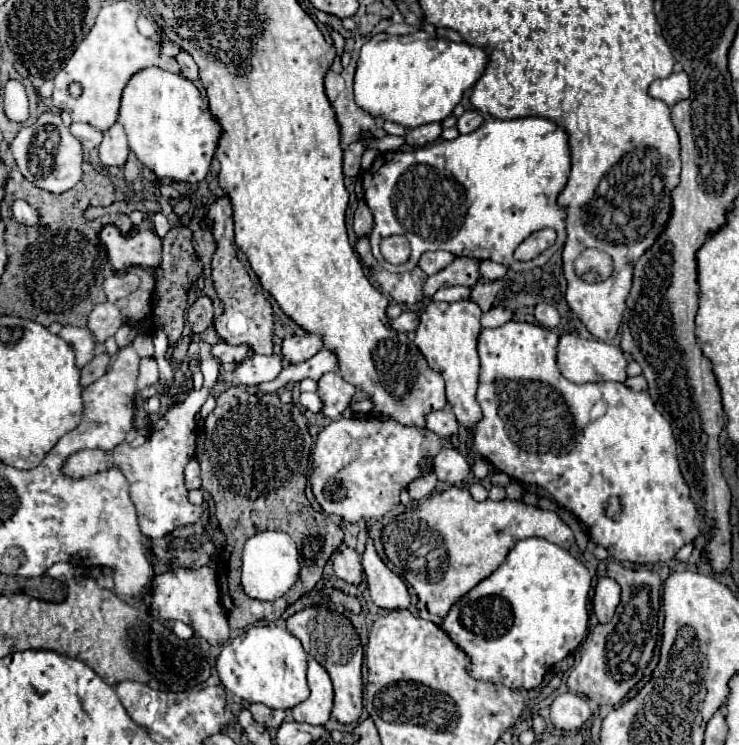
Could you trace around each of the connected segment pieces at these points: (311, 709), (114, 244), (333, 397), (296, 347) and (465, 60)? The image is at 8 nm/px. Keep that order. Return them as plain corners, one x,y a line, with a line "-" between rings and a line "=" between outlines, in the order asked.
314,659
308,661
308,687
310,697
292,709
294,721
324,725
330,719
330,709
334,705
334,691
330,685
330,675
=
106,225
100,239
106,245
108,259
116,271
126,270
130,265
154,269
162,261
162,241
154,229
122,235
114,225
=
338,371
322,375
318,381
318,395
324,401
324,415
336,419
352,401
356,389
=
306,333
304,337
294,335
290,339
284,339
282,355
290,363
302,363
302,361
314,357
314,353
318,353
322,347
324,347
324,343
322,343
320,335
314,335
314,333
=
426,31
404,37
378,33
360,49
354,77
356,103
374,117
410,129
426,123
440,123
462,101
462,95
476,85
478,77
482,77
486,61
488,53
484,49
432,37

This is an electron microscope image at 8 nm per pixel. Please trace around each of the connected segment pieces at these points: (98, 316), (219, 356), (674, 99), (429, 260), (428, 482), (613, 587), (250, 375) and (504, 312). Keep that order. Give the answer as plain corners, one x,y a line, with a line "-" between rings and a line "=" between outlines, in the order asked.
110,301
96,305
88,315
88,329
94,333
98,343
112,337
122,327
122,323
120,309
=
218,343
212,347
212,357
220,363
238,363
242,361
246,355
250,353
248,345
238,345
238,347
230,347
228,343
=
684,71
682,73
672,73
666,79
654,81
650,85
648,93
656,99
662,99
666,105
672,107
672,105
676,105
676,103
690,97
690,79
=
426,251
420,261
418,261
418,267
426,273
426,275
434,275
438,271
442,271
446,265
450,265
454,261
454,255
452,253
446,253
446,251
=
430,473
422,479
416,479
414,483
410,483
410,489
408,489
410,499
424,501
426,497
430,497
430,493
434,493
434,487
436,487
436,475
434,473
=
602,577
594,589
592,599
592,611
598,617
598,623
610,621
610,617
614,617
618,603
620,603
620,585
610,577
=
254,355
246,363
238,363
234,375
242,385
260,385
264,381
272,381
284,369
280,355
=
492,307
490,311
486,311
482,315
482,327
484,329
496,329
500,325
504,325
506,321
510,321
512,313
508,309
502,309
502,307

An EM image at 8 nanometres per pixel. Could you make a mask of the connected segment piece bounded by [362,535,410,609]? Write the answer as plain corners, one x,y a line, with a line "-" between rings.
366,537
366,551
362,557
370,597
376,607
382,609
408,609
410,593
400,575
396,575
384,559
378,555
372,537

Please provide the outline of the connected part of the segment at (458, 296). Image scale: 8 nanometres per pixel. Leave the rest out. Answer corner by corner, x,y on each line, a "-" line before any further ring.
446,287
446,289
438,289
432,299
434,301
446,301
446,303
468,301
470,299
470,287

